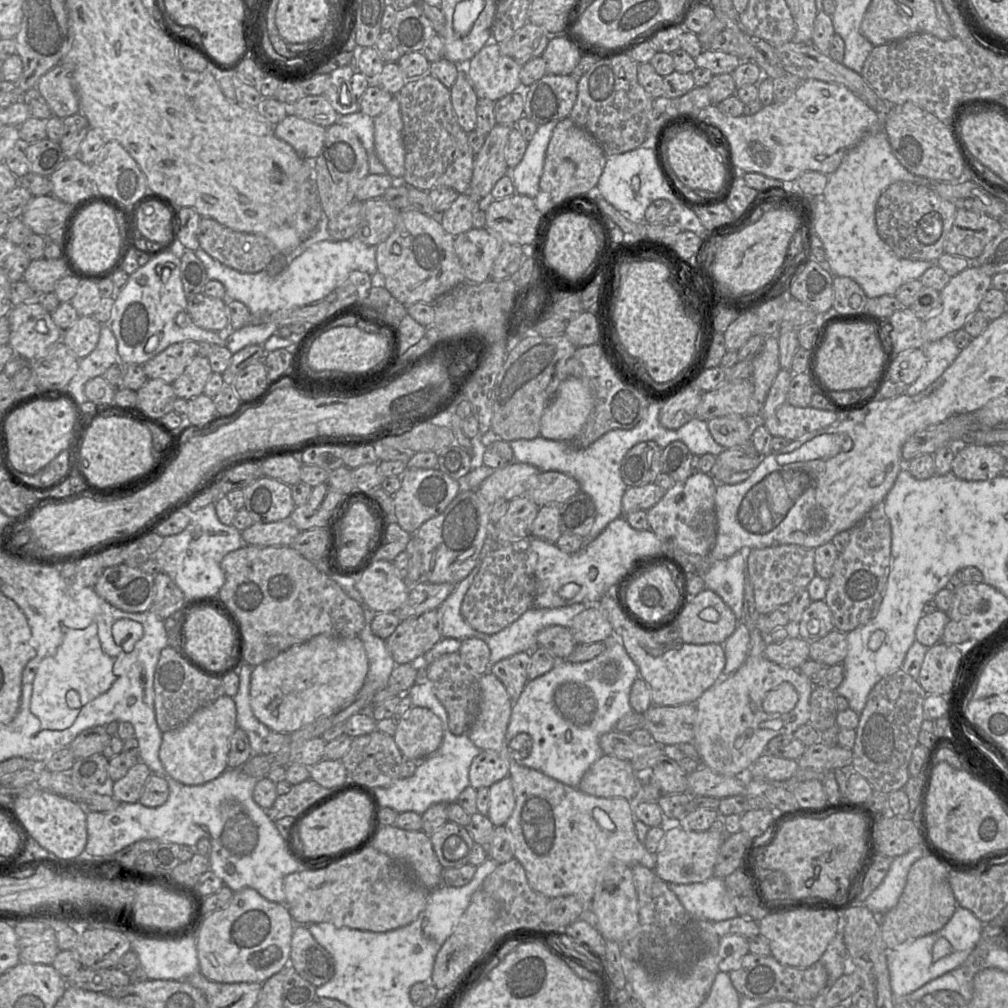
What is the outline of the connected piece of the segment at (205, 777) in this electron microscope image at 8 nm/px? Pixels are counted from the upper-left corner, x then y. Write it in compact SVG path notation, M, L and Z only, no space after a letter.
M224 694L199 708L183 725L162 734L159 758L169 776L185 785L207 783L228 769L230 741L237 728L233 697Z

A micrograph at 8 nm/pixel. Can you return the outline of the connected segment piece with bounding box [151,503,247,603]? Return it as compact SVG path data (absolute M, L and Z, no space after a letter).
M214 503L190 514L189 525L182 532L165 537L159 549L151 555L184 593L184 603L218 597L225 583L221 561L228 553L247 545L238 529L220 522Z

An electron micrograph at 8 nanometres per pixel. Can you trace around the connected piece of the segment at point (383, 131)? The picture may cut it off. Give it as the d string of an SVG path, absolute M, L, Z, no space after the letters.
M393 96L386 109L374 117L374 144L378 159L387 173L400 181L405 173L405 151L403 142L403 121L397 96Z

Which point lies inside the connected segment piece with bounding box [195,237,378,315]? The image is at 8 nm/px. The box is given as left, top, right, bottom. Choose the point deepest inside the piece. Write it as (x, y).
(313, 275)

